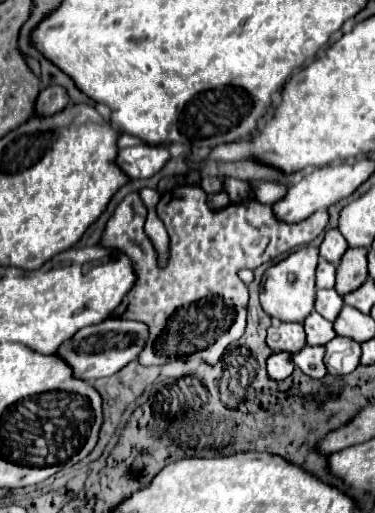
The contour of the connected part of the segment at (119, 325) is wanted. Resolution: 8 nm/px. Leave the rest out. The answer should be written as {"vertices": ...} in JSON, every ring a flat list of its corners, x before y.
{"vertices":[[108,318,100,324,86,326,82,330,78,330,70,340,64,340,58,346,56,356,62,358,72,368,74,378,92,382,92,380,104,378,104,376,112,376,114,372,124,368,128,362,136,360,138,352,142,352,146,336,148,336,146,324,142,324,142,322]]}

